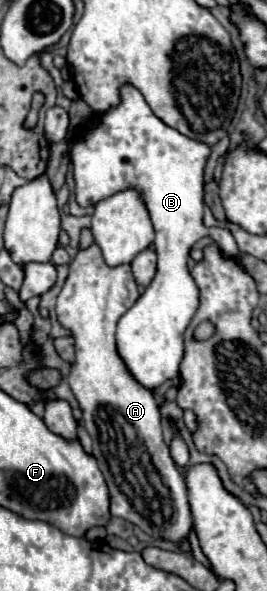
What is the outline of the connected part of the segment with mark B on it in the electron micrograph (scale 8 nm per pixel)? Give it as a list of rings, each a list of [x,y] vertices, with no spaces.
[[[130,84],[120,88],[118,106],[100,114],[98,122],[80,132],[68,150],[74,170],[74,196],[80,206],[82,198],[104,200],[132,188],[142,196],[156,230],[158,272],[116,328],[118,356],[132,378],[146,390],[154,390],[178,376],[178,366],[184,358],[184,330],[198,308],[198,288],[186,262],[192,244],[216,232],[202,224],[202,188],[208,156],[208,144],[166,126]]]

